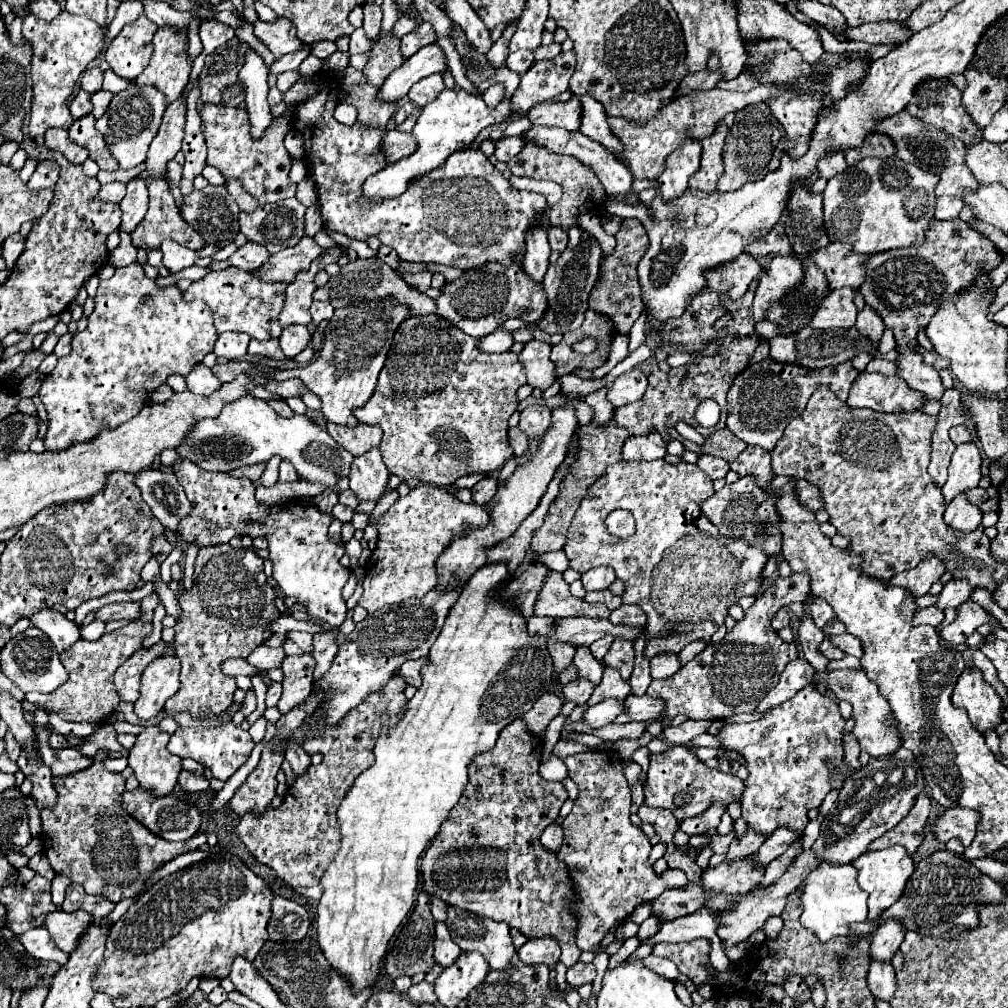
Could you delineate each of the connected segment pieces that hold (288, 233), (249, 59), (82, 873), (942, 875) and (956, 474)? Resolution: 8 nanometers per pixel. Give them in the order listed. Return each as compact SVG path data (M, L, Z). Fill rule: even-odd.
M291 197L281 203L261 205L253 213L239 213L239 227L241 227L241 233L249 241L267 247L269 253L277 253L277 251L281 251L285 247L293 247L301 241L301 237L305 235L305 211L307 211L305 205L301 205L295 197Z
M247 47L245 63L237 77L245 85L245 103L247 103L247 111L249 111L251 133L255 139L259 139L261 133L271 123L271 105L267 103L269 69L255 49Z
M95 761L93 767L87 767L85 771L57 777L53 779L53 785L59 791L59 801L55 809L41 811L43 851L55 875L69 877L91 895L103 895L113 903L133 897L143 889L143 883L153 869L207 843L207 834L203 831L183 843L169 843L129 817L121 809L125 779L121 773L107 771L101 761ZM47 817L55 817L57 823L47 823Z
M943 849L935 851L915 865L915 871L909 877L901 899L877 917L877 925L889 919L897 919L905 931L917 931L917 935L921 937L943 937L953 927L963 927L965 931L971 931L979 923L977 911L981 907L1001 903L1005 895L1007 891L999 881L993 881L989 875L981 873L963 855Z
M973 441L961 443L955 449L953 457L951 457L947 483L941 487L945 503L949 503L961 491L977 487L979 479L981 479L981 455L979 455L979 449L977 449L977 445Z

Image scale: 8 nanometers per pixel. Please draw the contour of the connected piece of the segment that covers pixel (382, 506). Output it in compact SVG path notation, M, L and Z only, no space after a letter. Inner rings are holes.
M392 490L393 492L389 492L377 502L375 509L372 512L373 517L378 517L385 513L393 503L398 499L399 494L397 490Z

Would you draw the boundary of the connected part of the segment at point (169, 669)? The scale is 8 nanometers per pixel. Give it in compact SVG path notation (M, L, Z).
M167 653L153 663L141 675L141 695L135 701L135 715L139 719L153 719L163 709L165 701L179 689L181 661Z

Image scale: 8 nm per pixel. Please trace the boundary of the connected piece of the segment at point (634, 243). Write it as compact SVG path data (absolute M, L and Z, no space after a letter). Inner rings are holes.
M623 219L615 239L617 239L615 251L601 259L599 281L589 295L589 309L609 315L615 321L615 325L619 327L617 331L623 335L629 335L633 323L639 319L639 315L643 311L641 289L639 289L639 279L637 279L637 261L643 257L649 239L647 239L645 227L641 227L639 219Z

